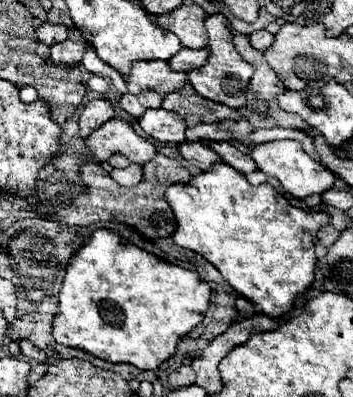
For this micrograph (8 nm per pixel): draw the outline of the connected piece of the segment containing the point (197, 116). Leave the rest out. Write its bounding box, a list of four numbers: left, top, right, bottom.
[161,82,241,128]

